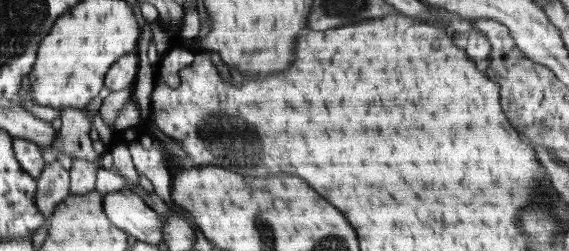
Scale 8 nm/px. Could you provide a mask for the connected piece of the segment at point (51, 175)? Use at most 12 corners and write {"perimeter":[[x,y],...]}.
{"perimeter":[[45,162],[37,181],[37,205],[49,217],[70,194],[70,173]]}

